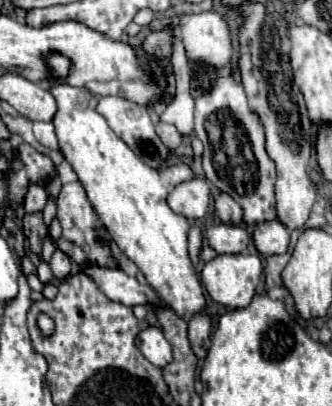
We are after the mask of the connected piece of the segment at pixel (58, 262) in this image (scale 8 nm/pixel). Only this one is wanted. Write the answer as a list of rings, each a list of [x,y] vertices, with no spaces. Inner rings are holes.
[[[56,250],[54,256],[52,256],[52,260],[50,260],[50,268],[52,268],[54,278],[64,280],[72,272],[72,262],[70,262],[70,258],[62,250]]]

